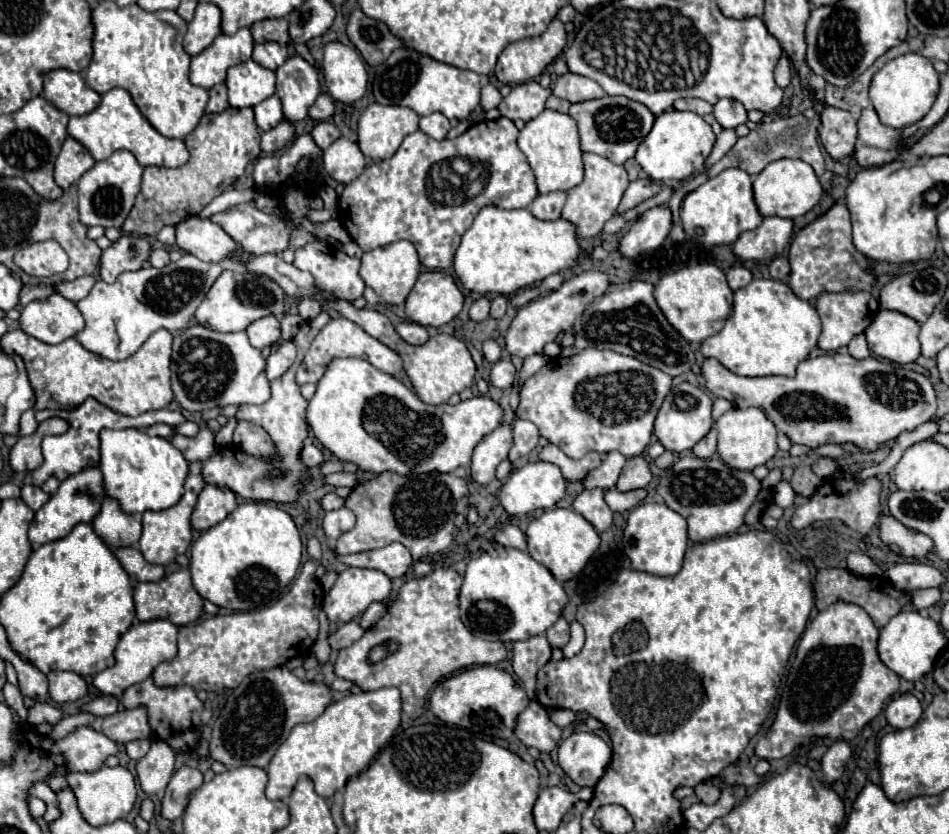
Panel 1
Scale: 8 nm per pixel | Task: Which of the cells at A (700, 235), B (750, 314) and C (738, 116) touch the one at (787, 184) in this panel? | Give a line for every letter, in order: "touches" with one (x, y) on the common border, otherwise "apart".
A: touches (754, 199)
B: apart
C: apart

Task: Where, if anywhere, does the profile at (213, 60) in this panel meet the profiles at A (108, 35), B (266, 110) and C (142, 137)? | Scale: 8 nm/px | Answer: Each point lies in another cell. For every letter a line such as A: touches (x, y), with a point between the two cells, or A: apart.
A: touches (191, 81)
B: apart
C: apart

